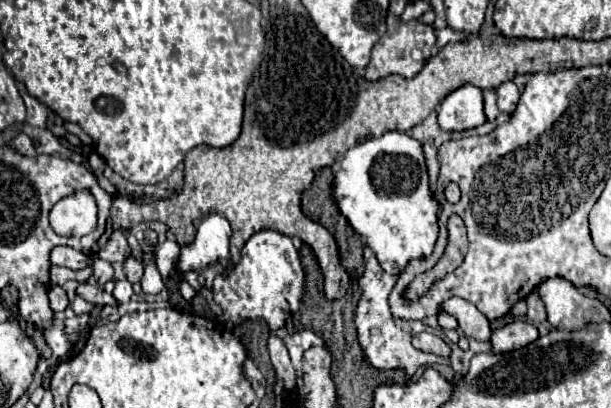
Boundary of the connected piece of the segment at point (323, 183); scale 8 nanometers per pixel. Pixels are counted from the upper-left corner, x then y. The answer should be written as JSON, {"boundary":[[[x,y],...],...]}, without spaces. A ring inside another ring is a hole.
{"boundary":[[[323,168],[315,174],[313,184],[303,192],[301,198],[301,210],[307,218],[319,222],[321,226],[325,226],[339,242],[341,252],[347,252],[347,224],[343,220],[337,208],[337,204],[333,202],[333,172],[331,168]]]}

